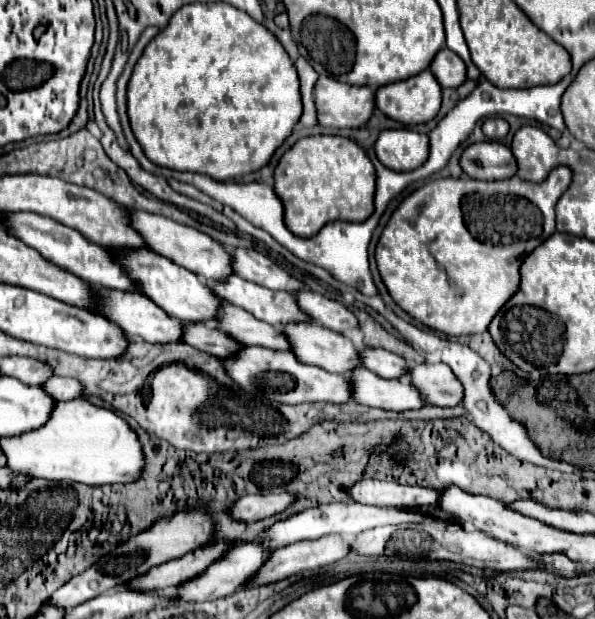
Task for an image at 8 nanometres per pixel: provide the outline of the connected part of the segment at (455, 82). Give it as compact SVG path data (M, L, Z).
M441 49L435 55L435 59L431 63L431 71L437 77L439 85L445 89L457 89L467 79L467 67L465 67L463 59L457 53L453 53L451 49Z

